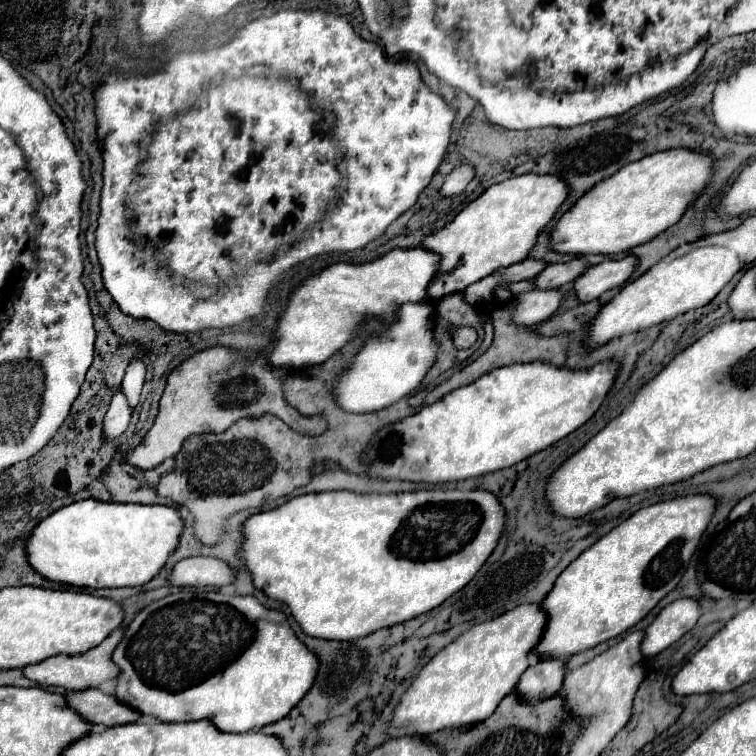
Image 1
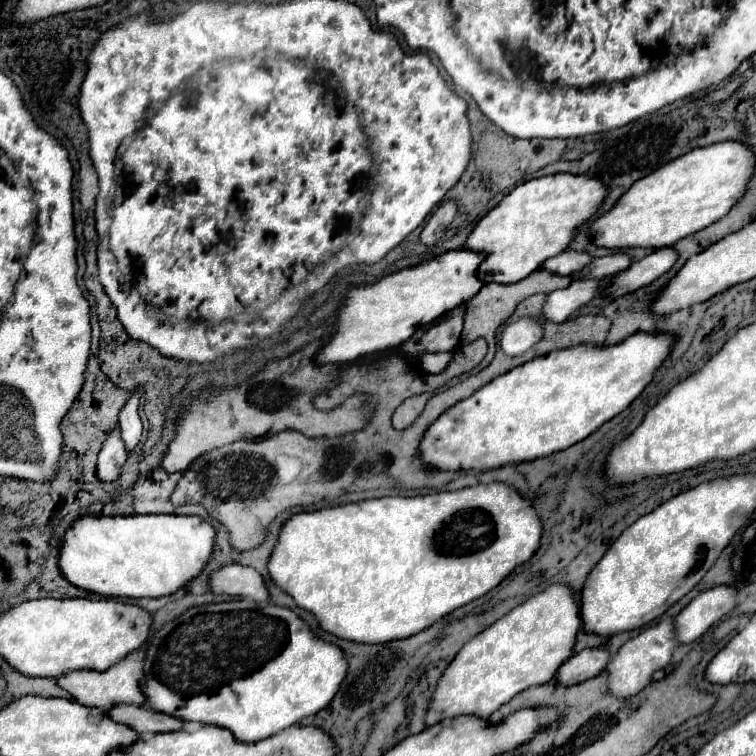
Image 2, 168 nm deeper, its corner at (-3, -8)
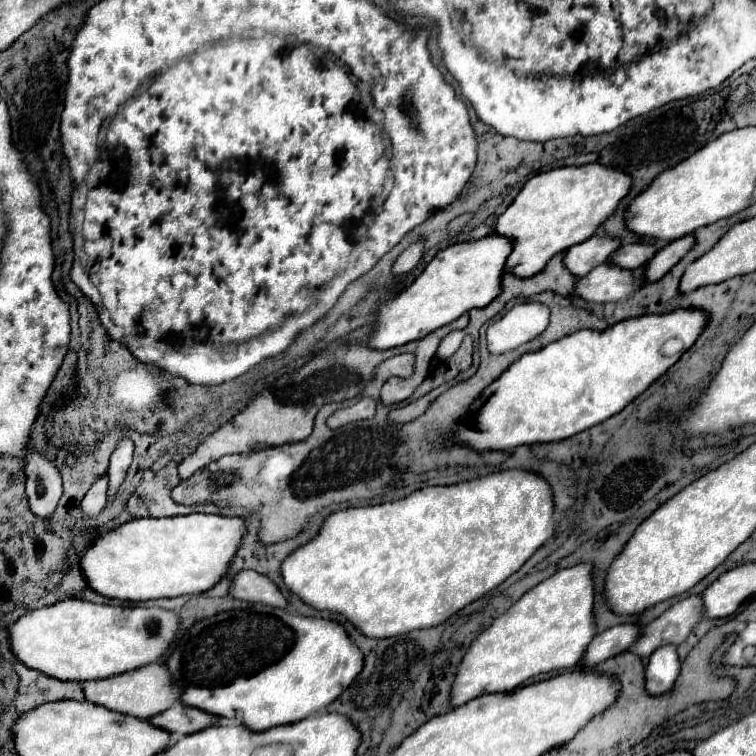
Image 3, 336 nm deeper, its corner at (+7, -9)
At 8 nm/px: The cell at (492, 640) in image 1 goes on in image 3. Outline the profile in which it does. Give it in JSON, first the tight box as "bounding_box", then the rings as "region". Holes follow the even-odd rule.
{"bounding_box":[452,563,596,707],"region":[[[592,563],[560,569],[522,595],[504,615],[494,619],[494,623],[472,641],[458,667],[452,685],[452,707],[464,705],[484,693],[512,691],[540,673],[576,667],[596,635],[592,569]]]}

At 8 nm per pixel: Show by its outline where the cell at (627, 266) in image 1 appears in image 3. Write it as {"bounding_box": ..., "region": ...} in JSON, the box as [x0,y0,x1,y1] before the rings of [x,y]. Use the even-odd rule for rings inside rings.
{"bounding_box":[646,233,696,281],"region":[[[690,233],[678,241],[672,241],[668,245],[664,245],[650,261],[648,261],[648,269],[646,269],[646,277],[648,281],[658,281],[662,279],[696,243],[696,237]]]}

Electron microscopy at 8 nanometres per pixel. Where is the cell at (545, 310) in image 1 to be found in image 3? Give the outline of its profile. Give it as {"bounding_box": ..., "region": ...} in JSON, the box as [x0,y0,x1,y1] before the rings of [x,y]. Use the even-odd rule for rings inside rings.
{"bounding_box":[574,263,636,303],"region":[[[602,263],[588,273],[588,277],[578,279],[574,289],[574,297],[594,301],[594,303],[610,303],[632,297],[636,291],[634,275],[628,269],[622,269],[614,263]]]}

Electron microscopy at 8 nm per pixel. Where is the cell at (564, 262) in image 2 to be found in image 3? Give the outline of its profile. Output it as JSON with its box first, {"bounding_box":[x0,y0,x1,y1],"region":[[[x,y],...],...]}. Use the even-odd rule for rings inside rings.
{"bounding_box":[566,237,620,277],"region":[[[590,237],[584,243],[578,243],[566,251],[566,265],[576,277],[586,277],[594,267],[608,261],[608,257],[620,247],[616,237]]]}

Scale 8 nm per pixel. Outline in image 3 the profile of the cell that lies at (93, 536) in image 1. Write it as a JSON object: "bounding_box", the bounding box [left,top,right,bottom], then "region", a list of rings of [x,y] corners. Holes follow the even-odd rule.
{"bounding_box":[80,513,246,601],"region":[[[194,513],[170,519],[134,519],[104,533],[86,551],[80,567],[88,585],[112,599],[148,601],[200,595],[228,573],[244,535],[246,521],[242,517]]]}

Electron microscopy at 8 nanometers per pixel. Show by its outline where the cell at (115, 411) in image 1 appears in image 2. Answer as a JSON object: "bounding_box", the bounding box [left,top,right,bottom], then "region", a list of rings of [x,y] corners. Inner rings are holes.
{"bounding_box":[98,426,126,482],"region":[[[116,426],[110,434],[108,440],[104,442],[100,454],[98,454],[98,474],[100,480],[112,482],[118,478],[122,464],[126,462],[126,446],[120,436],[120,426]]]}

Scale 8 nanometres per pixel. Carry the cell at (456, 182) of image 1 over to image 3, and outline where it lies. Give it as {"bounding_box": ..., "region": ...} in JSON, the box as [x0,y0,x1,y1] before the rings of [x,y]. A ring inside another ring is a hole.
{"bounding_box":[392,241,424,277],"region":[[[422,241],[412,243],[412,245],[396,259],[396,263],[392,265],[392,275],[394,275],[394,277],[400,277],[400,275],[412,271],[412,269],[416,267],[416,263],[420,261],[420,257],[422,257],[422,249],[424,249],[424,243],[422,243]]]}

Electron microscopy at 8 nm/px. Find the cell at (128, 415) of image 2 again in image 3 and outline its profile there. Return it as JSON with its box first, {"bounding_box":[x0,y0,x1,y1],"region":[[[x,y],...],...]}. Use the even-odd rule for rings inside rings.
{"bounding_box":[108,439,134,501],"region":[[[122,439],[116,447],[116,451],[110,457],[110,467],[108,467],[108,501],[114,501],[120,485],[126,479],[128,467],[132,463],[132,451],[134,445],[130,443],[130,439]]]}

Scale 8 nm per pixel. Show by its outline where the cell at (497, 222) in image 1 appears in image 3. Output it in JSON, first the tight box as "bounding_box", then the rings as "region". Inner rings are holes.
{"bounding_box":[496,163,630,277],"region":[[[600,163],[560,167],[534,175],[496,221],[496,233],[514,239],[514,251],[506,261],[506,273],[518,273],[518,277],[540,273],[556,253],[590,239],[596,229],[614,215],[618,203],[630,189],[630,173]]]}

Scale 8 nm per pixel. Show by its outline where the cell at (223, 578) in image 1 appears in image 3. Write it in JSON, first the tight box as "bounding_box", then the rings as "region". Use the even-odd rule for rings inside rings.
{"bounding_box":[232,571,288,607],"region":[[[240,571],[232,585],[232,597],[248,603],[264,603],[270,607],[288,607],[288,601],[266,575],[256,571]]]}

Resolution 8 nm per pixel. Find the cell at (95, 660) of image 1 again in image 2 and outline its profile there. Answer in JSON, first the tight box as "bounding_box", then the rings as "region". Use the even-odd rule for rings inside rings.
{"bounding_box":[56,650,144,710],"region":[[[134,650],[128,656],[124,656],[122,660],[118,660],[116,664],[112,664],[106,672],[74,670],[74,672],[58,676],[56,684],[60,688],[64,688],[66,692],[70,692],[74,696],[74,700],[82,706],[96,706],[100,710],[108,710],[108,708],[112,708],[116,704],[122,704],[122,702],[126,702],[126,704],[144,704],[144,696],[138,688],[138,682],[140,682],[140,676],[142,676],[142,662],[144,662],[144,652]]]}

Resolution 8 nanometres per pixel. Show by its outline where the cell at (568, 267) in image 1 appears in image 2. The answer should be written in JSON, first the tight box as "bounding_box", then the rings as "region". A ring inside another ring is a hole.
{"bounding_box":[572,254,630,280],"region":[[[610,254],[604,258],[594,258],[580,272],[572,274],[574,280],[604,280],[610,278],[630,266],[630,258],[626,254]]]}

